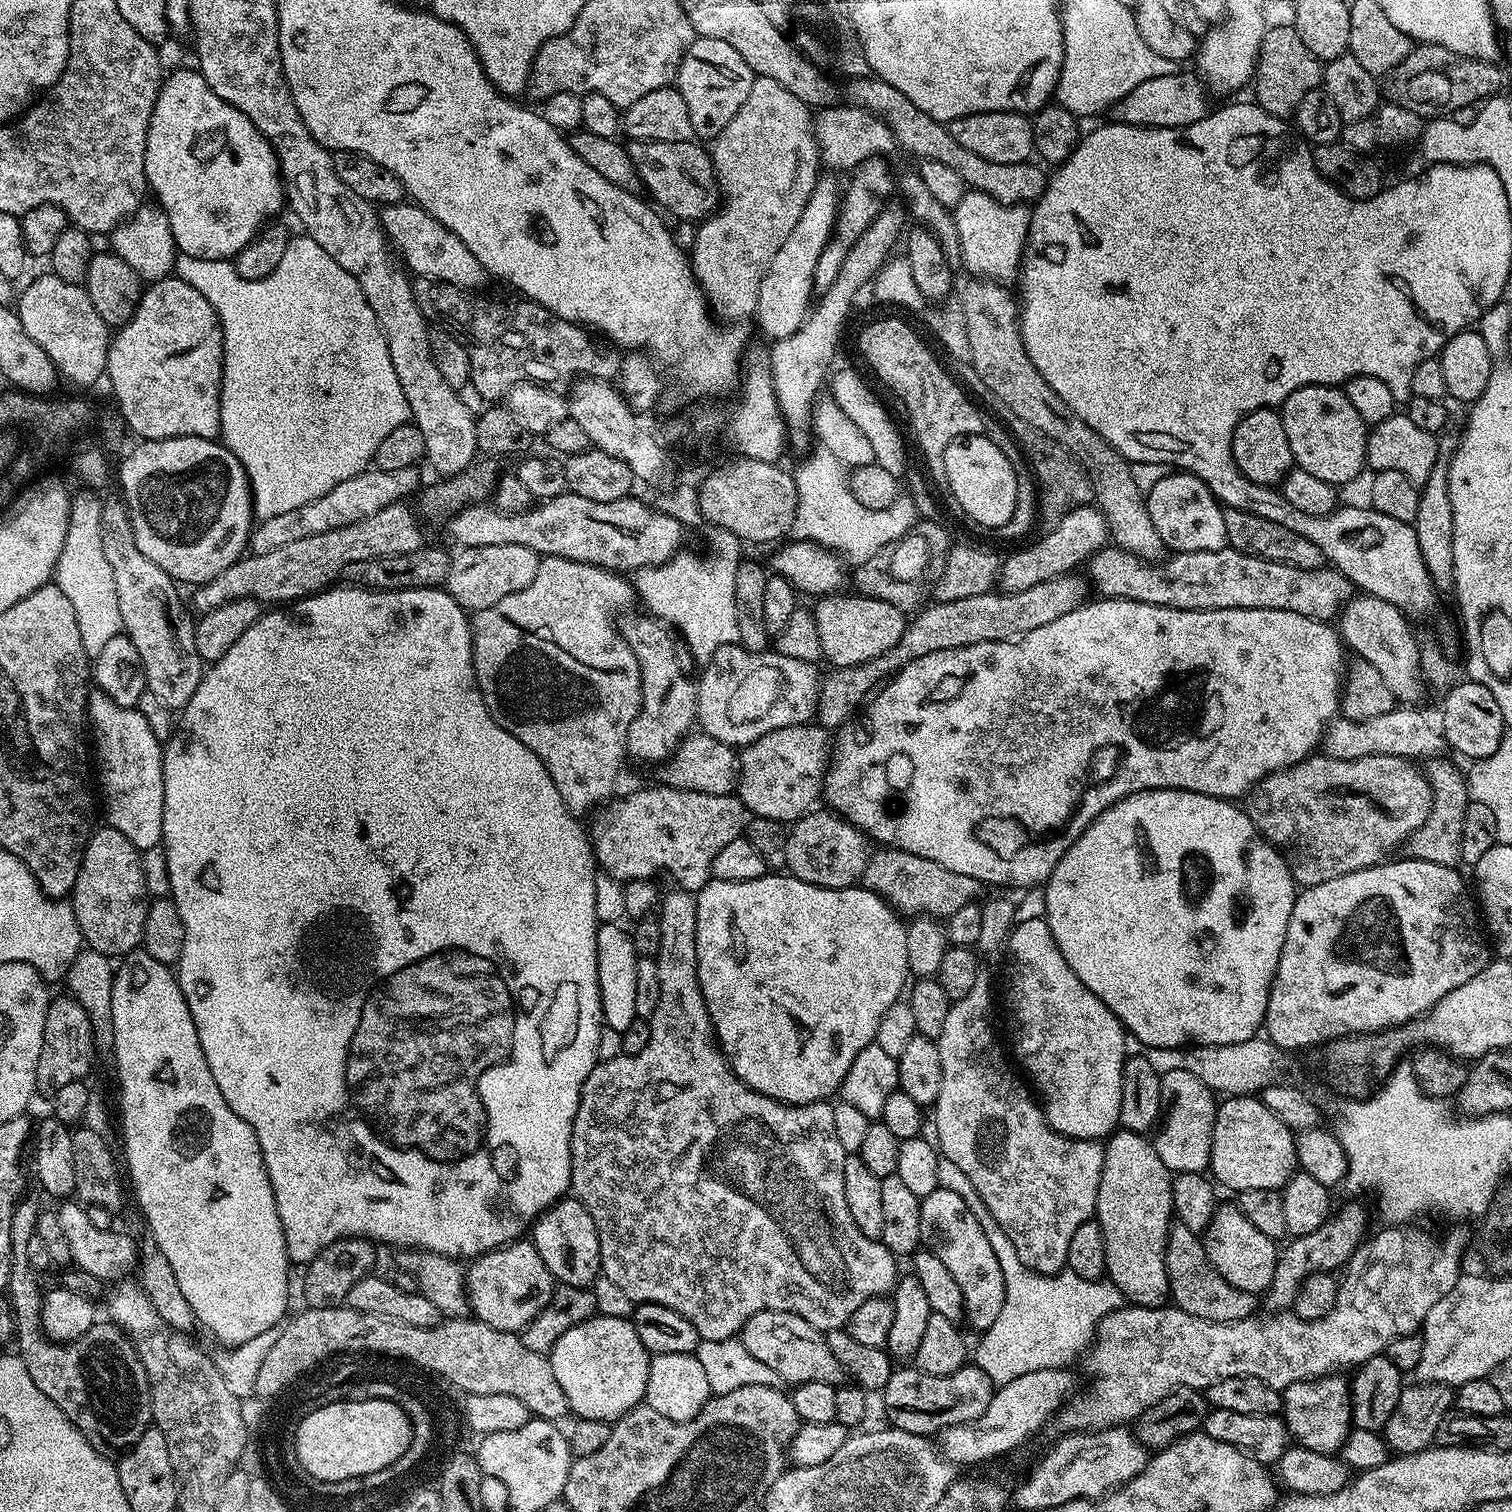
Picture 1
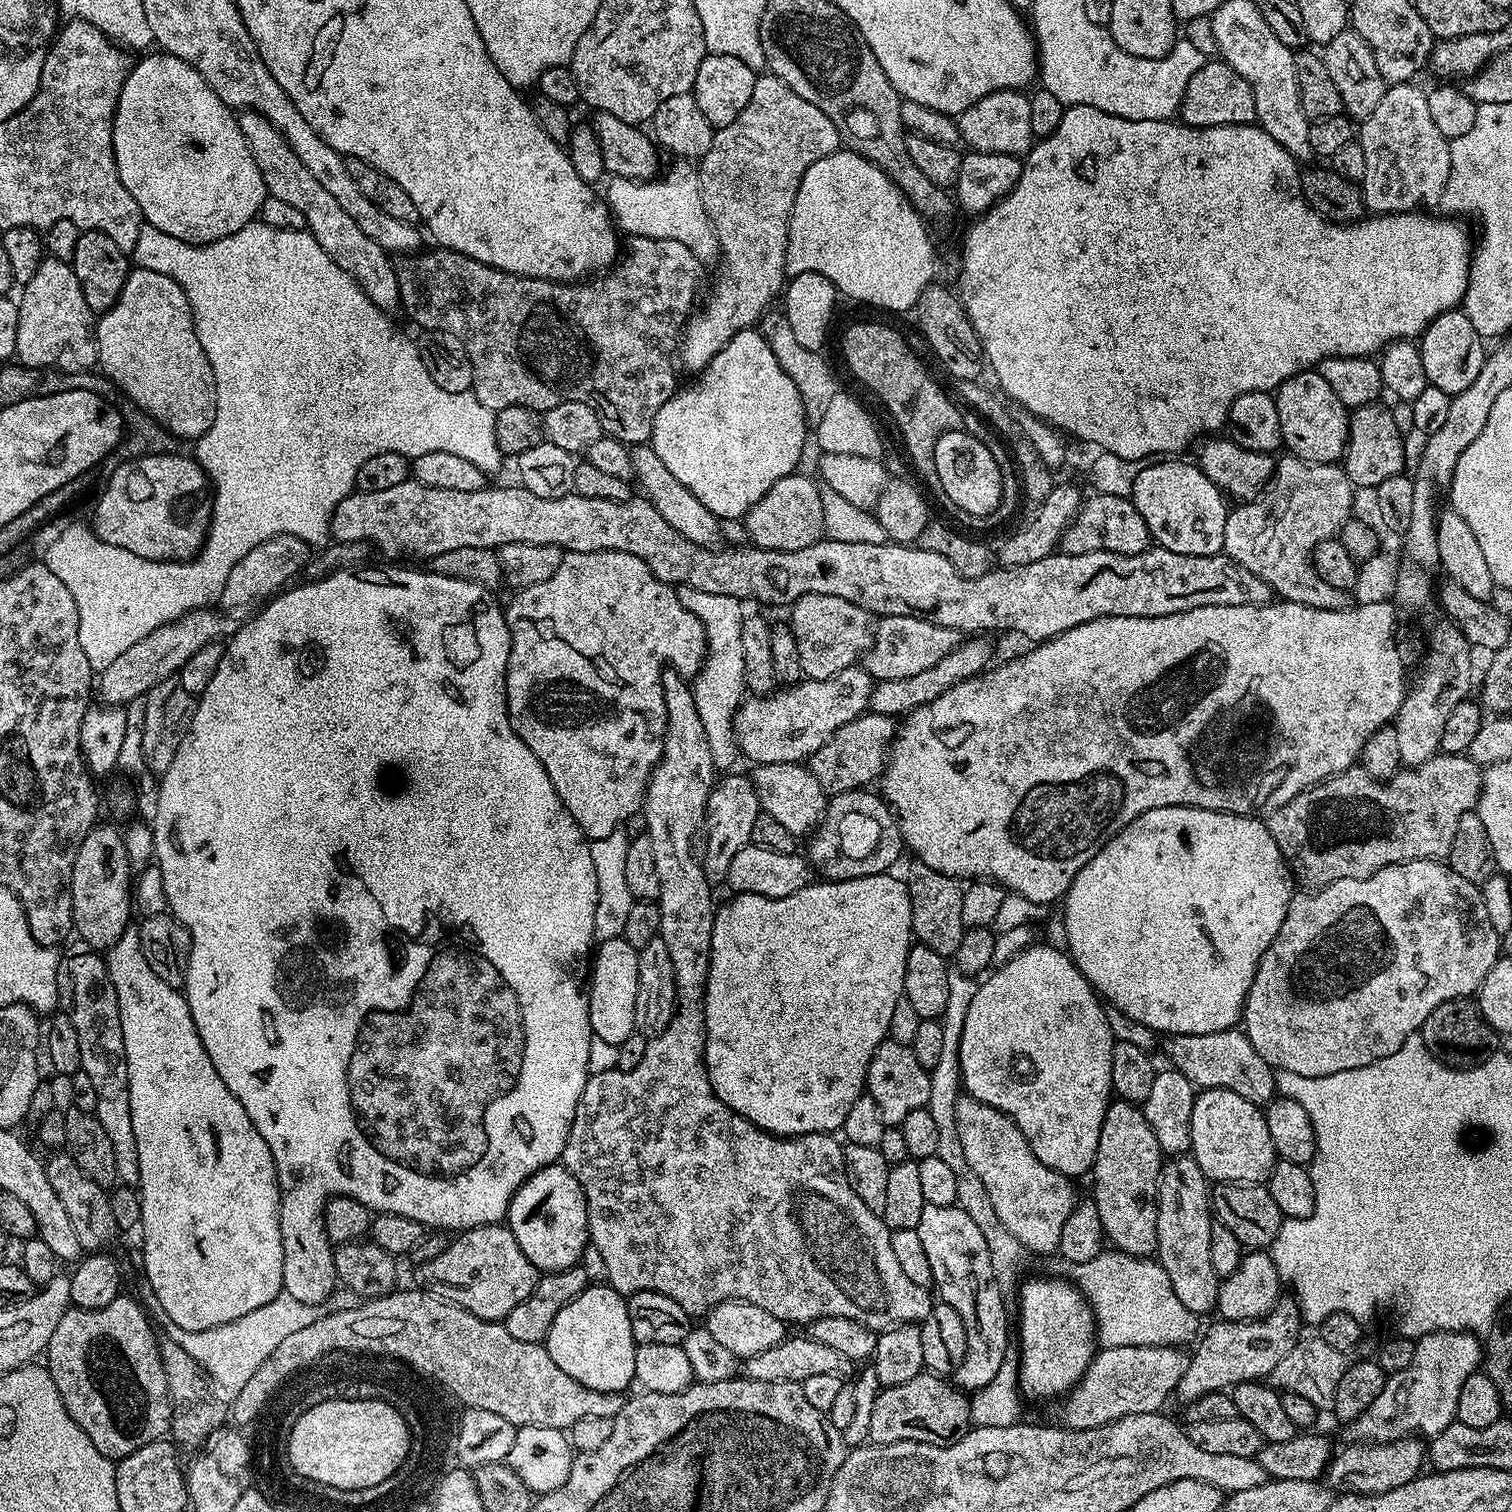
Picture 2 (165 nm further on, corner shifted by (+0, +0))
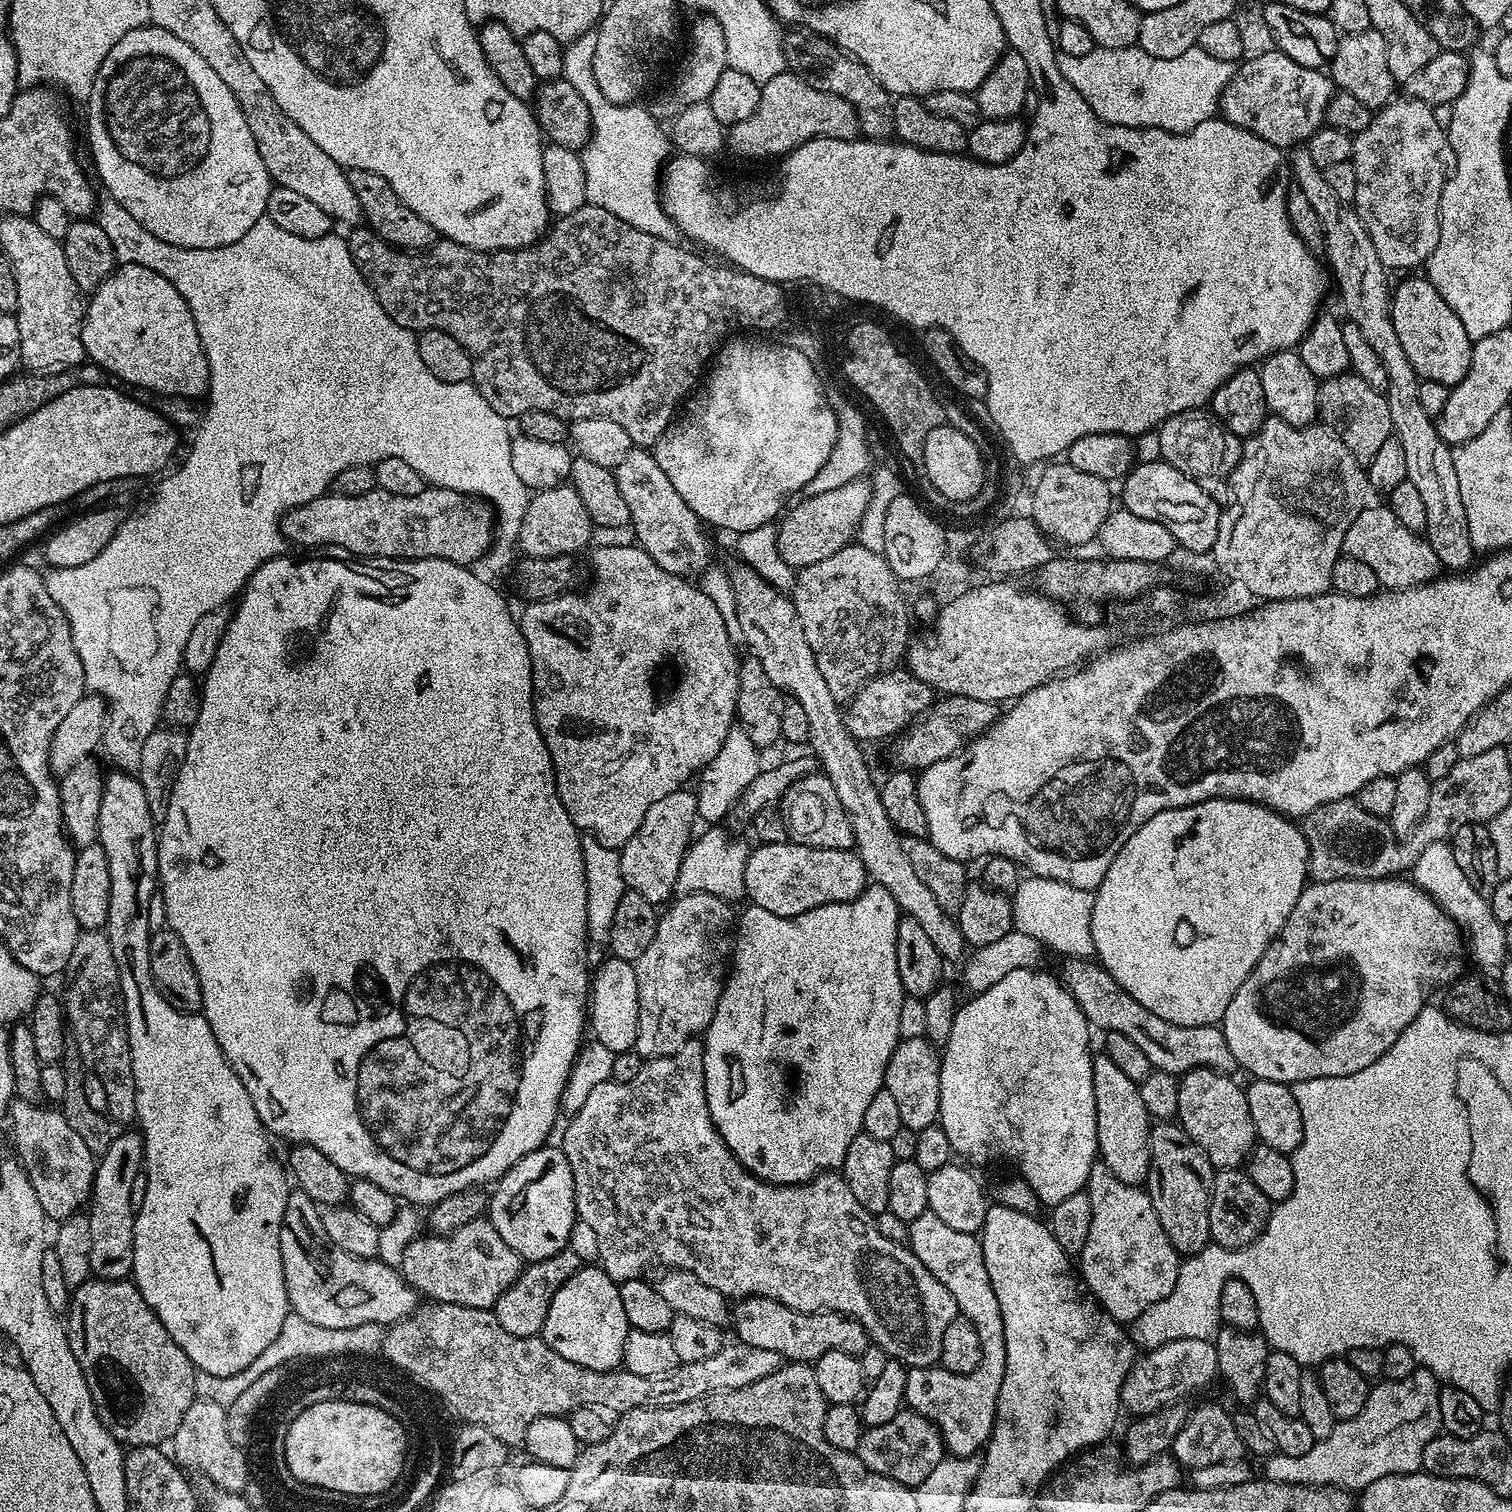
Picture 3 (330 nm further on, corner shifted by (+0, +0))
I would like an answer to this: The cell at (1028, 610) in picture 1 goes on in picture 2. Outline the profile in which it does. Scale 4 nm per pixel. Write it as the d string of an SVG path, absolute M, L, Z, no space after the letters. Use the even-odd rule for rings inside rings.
M984 638L965 640L968 641L965 644L964 641L957 643L952 652L946 654L946 658L934 662L934 666L930 666L930 670L922 670L922 674L914 674L910 678L875 681L868 703L869 709L883 716L900 718L914 711L918 706L924 706L926 702L934 702L934 698L938 698L938 694L946 694L946 690L950 690L950 686L968 680L972 676L981 675L993 663L992 648L984 641L987 640Z

